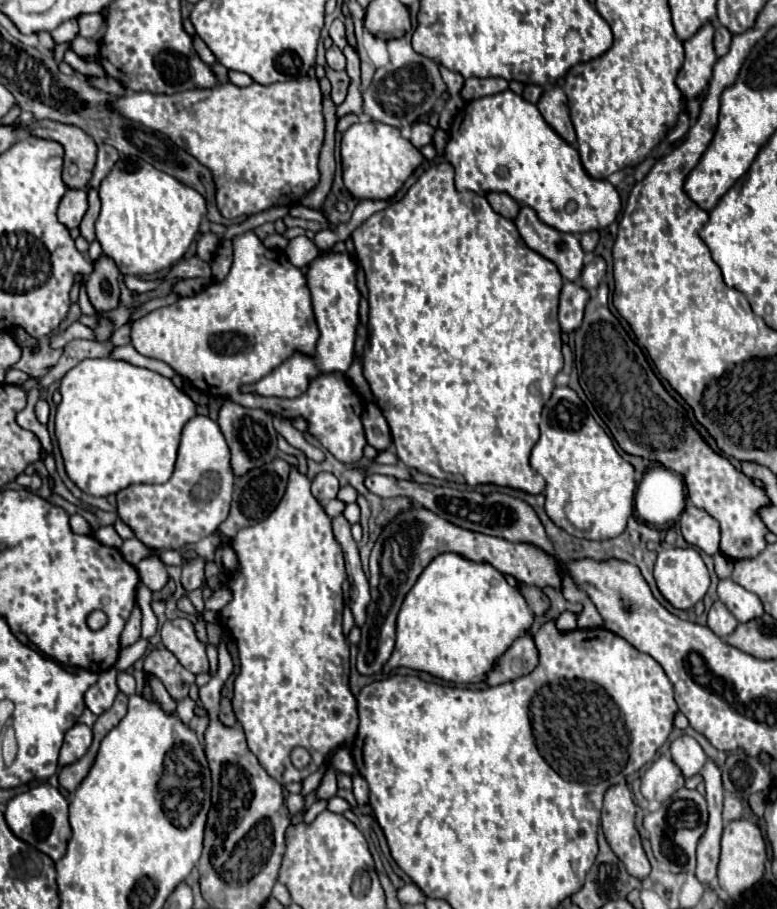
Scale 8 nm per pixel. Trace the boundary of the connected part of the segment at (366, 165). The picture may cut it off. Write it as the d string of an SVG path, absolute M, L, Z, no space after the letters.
M355 123L341 139L341 165L343 183L347 191L357 199L391 199L395 197L405 181L425 163L419 149L405 139L397 127L385 123Z

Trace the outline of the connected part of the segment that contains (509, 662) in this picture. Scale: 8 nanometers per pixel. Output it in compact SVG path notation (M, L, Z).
M521 637L513 643L513 647L499 659L497 667L489 673L487 683L499 685L511 679L519 679L529 675L539 665L539 651L535 651L535 643L531 637Z

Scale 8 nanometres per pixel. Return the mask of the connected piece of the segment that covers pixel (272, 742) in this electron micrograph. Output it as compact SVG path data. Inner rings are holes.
M291 469L289 475L289 485L287 485L287 493L281 499L281 503L277 505L277 509L263 521L257 523L253 527L241 529L235 537L233 537L233 549L237 551L239 557L239 565L241 571L237 577L229 579L229 587L233 591L233 601L221 611L221 619L225 623L225 627L229 627L229 633L235 637L237 647L239 647L239 661L241 661L241 671L235 679L235 695L233 695L233 711L237 721L241 723L245 735L247 735L247 745L253 751L253 755L259 759L261 767L281 785L287 785L291 781L301 781L307 775L315 773L321 765L323 759L329 751L337 749L339 745L343 745L345 741L353 741L355 733L357 733L357 703L353 693L349 691L349 645L347 639L343 635L343 591L341 585L347 579L345 573L345 561L343 561L343 551L339 547L339 543L333 539L333 531L331 531L331 517L327 517L327 513L321 509L319 501L311 495L311 481L307 477L303 477L297 469ZM295 747L303 747L309 751L311 755L311 765L305 769L295 769L291 763L291 751Z

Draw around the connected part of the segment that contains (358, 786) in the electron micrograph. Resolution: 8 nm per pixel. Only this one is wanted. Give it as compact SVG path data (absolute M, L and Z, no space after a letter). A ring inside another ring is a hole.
M353 775L353 795L355 795L355 799L357 799L359 805L367 803L369 789L367 789L367 781L361 775Z

